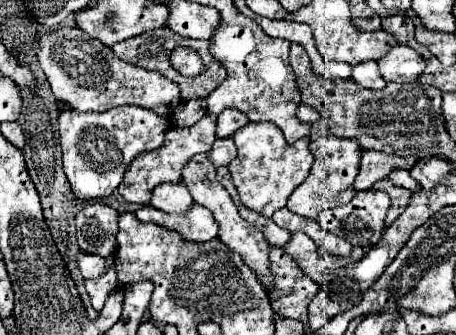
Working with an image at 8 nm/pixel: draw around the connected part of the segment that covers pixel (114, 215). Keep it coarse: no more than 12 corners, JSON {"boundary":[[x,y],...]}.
{"boundary":[[102,202],[78,212],[86,254],[116,252],[118,212]]}

